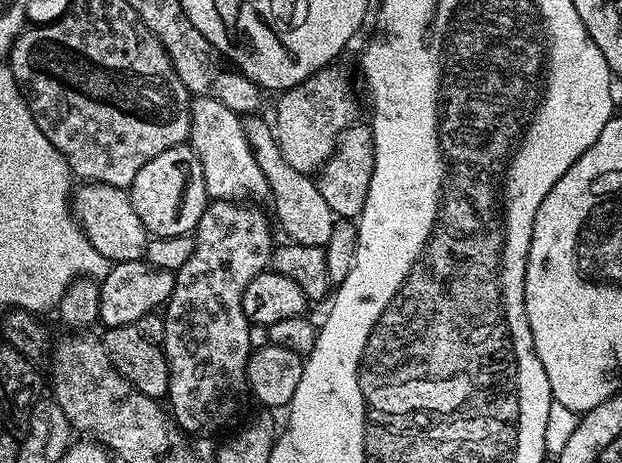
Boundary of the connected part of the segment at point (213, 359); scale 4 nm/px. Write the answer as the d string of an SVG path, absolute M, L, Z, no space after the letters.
M212 200L205 206L194 231L196 239L194 252L190 256L190 260L186 260L186 264L182 264L182 268L175 271L174 277L176 283L172 289L172 295L168 297L168 301L162 310L165 324L165 340L162 349L164 355L168 358L168 392L166 402L170 407L170 414L174 419L175 425L188 436L193 436L192 434L212 434L215 430L222 429L235 416L236 409L239 408L244 394L246 398L246 391L248 390L248 359L254 348L250 344L250 332L248 331L250 323L246 312L242 312L242 296L246 292L246 284L250 284L250 280L254 280L254 276L258 276L263 270L269 269L274 241L272 242L272 230L268 227L268 222L264 219L263 212L255 210L252 206L240 205L244 204L236 200Z

